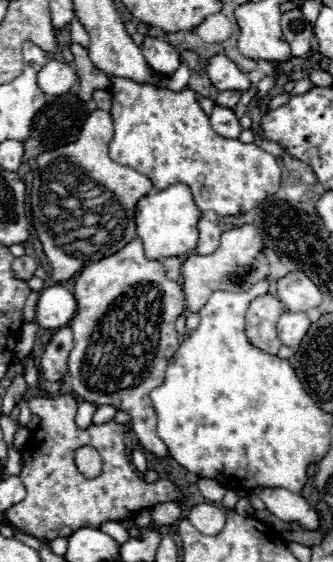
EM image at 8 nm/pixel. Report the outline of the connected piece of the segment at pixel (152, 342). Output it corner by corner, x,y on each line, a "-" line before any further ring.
135,238
117,254
85,266
75,280
73,292
77,298
77,312
71,320
75,322
75,340
73,340
73,350
69,354
69,374
71,374
73,392
77,394
79,400
89,400
95,404
111,404
117,410
129,412
133,430
141,446
155,456
167,456
167,448
155,432
157,418
149,392
161,384
167,362
179,348
179,334
173,324
177,316
185,312
185,300
181,298
183,292
181,284
169,280
163,264
159,260
149,260
145,256
143,242

